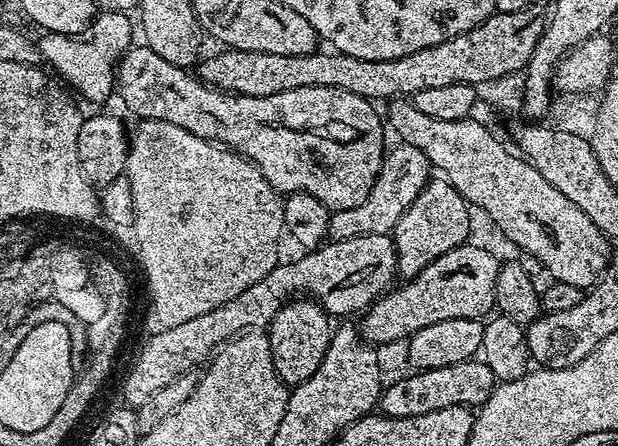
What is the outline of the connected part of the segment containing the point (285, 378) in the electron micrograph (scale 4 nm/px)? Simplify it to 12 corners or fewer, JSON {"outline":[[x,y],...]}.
{"outline":[[292,298],[266,332],[277,377],[288,388],[317,373],[332,316]]}

